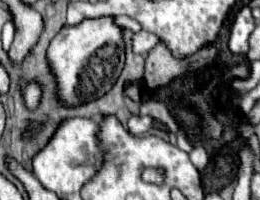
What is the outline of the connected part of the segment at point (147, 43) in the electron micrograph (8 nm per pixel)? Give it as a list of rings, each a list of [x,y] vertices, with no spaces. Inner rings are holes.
[[[141,30],[141,32],[137,32],[135,36],[133,36],[133,52],[137,52],[137,54],[147,54],[155,44],[159,44],[161,40],[155,36],[155,34],[151,34],[151,32],[147,32],[147,30]]]

